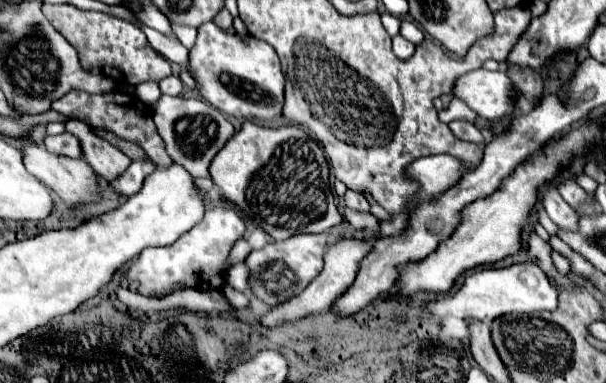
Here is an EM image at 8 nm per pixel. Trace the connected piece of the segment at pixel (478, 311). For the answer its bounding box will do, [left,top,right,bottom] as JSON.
[427,263,557,321]

